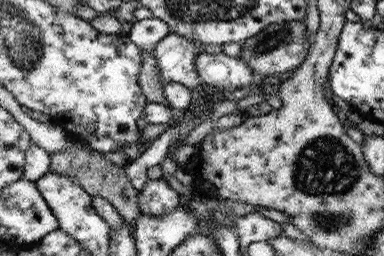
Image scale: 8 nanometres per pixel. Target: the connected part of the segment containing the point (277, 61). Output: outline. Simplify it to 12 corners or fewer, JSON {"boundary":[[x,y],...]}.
{"boundary":[[303,20],[276,22],[242,43],[259,76],[289,72],[308,56]]}

